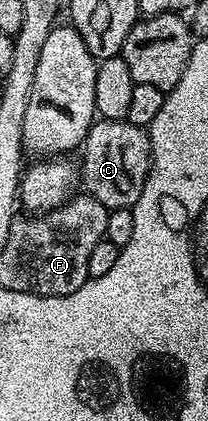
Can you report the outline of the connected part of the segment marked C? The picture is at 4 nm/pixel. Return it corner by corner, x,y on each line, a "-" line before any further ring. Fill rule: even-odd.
98,118
91,124
86,139
82,141
81,152
81,187
86,187
83,189
108,210
133,209
144,190
144,182
150,173
149,131
125,119
105,120

